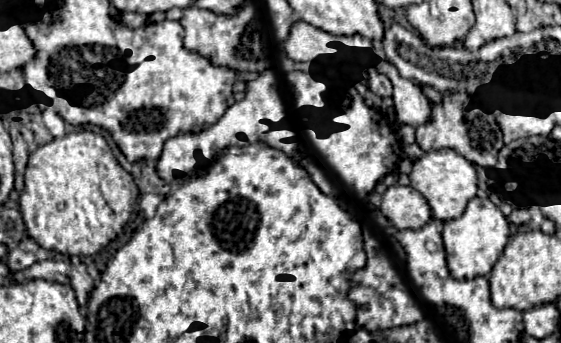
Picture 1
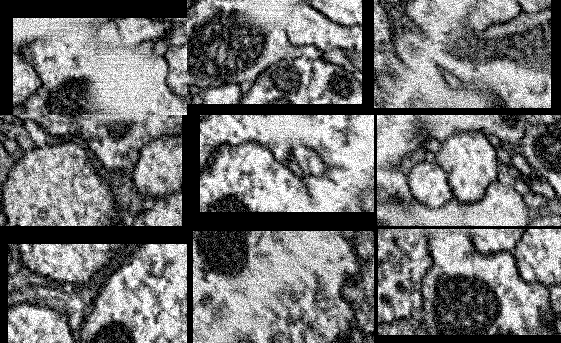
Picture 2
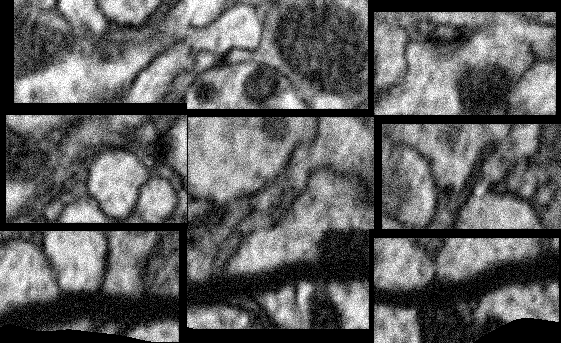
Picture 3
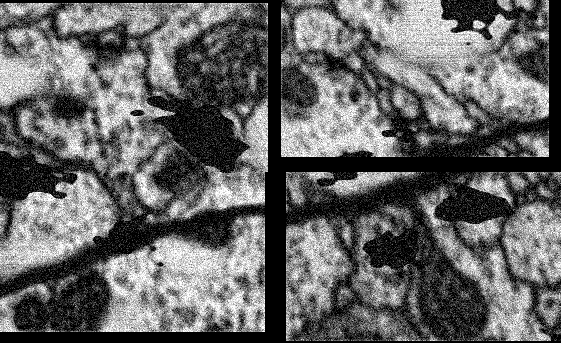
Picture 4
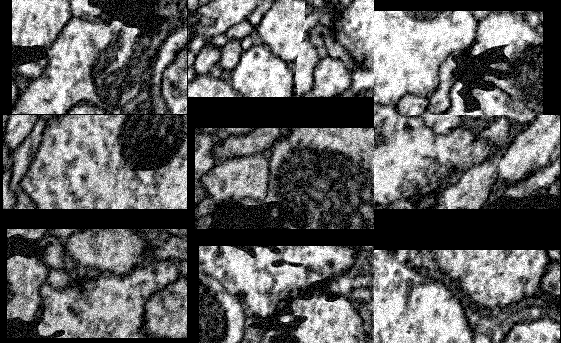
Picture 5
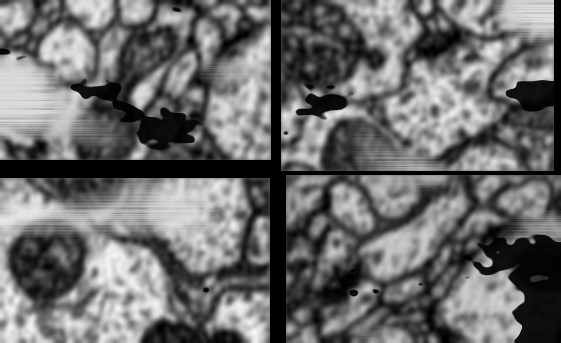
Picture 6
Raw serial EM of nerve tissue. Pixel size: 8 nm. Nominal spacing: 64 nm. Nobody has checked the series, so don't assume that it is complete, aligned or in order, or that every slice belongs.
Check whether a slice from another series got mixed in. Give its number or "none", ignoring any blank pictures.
none

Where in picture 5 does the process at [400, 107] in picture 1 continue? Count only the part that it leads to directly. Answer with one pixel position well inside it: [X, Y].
[469, 195]

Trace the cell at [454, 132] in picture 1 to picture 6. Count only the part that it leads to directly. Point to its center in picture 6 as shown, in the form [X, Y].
[306, 342]

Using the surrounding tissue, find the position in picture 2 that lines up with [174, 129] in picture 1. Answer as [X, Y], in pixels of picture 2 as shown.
[149, 141]

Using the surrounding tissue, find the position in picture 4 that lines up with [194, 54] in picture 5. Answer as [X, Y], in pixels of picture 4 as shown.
[550, 180]

